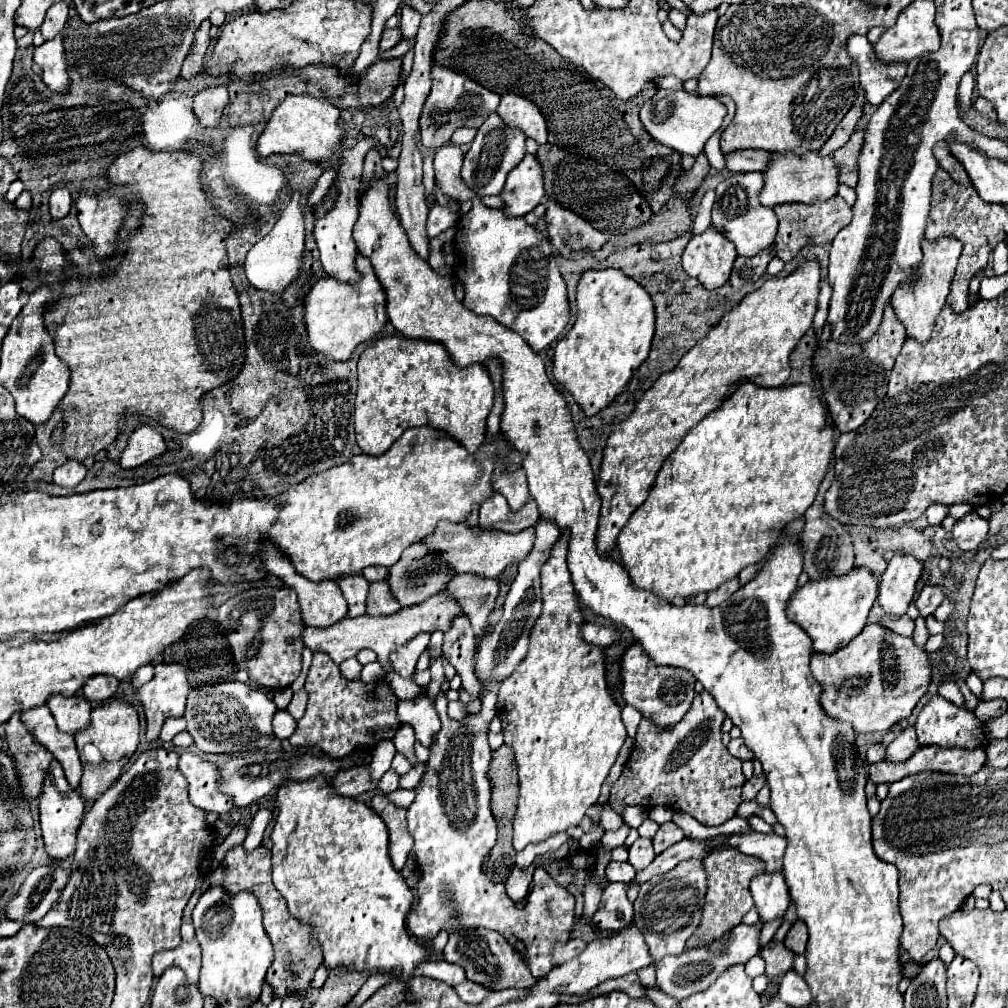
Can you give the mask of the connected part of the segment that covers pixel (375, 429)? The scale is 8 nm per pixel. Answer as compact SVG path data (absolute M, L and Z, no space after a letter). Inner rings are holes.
M383 336L369 346L357 368L355 432L365 454L379 456L413 426L439 426L467 450L475 452L485 440L485 420L493 406L493 384L483 364L457 368L445 346L429 340Z

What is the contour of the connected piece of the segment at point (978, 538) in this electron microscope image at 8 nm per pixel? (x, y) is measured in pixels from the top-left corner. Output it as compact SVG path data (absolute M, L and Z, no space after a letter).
M971 512L955 522L951 534L961 550L975 550L985 540L987 530L989 530L987 520L981 518L977 512Z

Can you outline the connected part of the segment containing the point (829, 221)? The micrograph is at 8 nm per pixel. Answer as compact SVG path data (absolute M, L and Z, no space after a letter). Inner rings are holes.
M833 196L819 204L803 204L803 202L777 204L777 206L773 206L773 210L779 220L779 228L777 228L777 236L775 236L775 254L783 262L789 262L809 240L815 240L817 244L831 242L835 238L837 230L841 230L851 220L851 206L847 202L843 202L843 198L839 198L839 196Z

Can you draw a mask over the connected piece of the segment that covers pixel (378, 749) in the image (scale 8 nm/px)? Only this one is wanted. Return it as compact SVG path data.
M381 740L377 746L371 750L371 762L369 762L369 772L371 780L377 784L381 776L391 768L391 760L395 756L395 744L391 740Z

